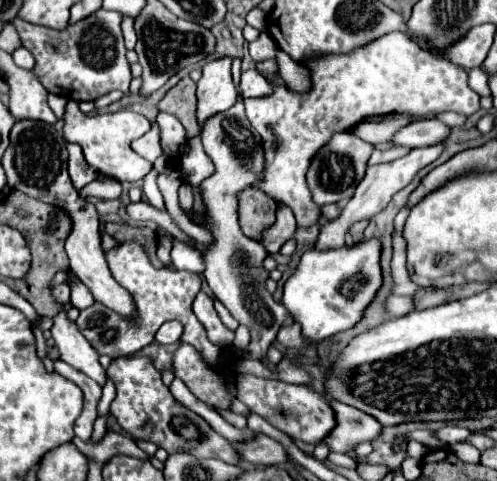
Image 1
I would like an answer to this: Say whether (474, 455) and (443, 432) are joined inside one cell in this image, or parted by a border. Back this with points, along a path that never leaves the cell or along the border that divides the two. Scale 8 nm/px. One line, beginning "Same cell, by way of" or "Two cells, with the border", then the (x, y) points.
Two cells, with the border (450, 449), (452, 446), (454, 446), (454, 444), (459, 444), (460, 442), (466, 441)

